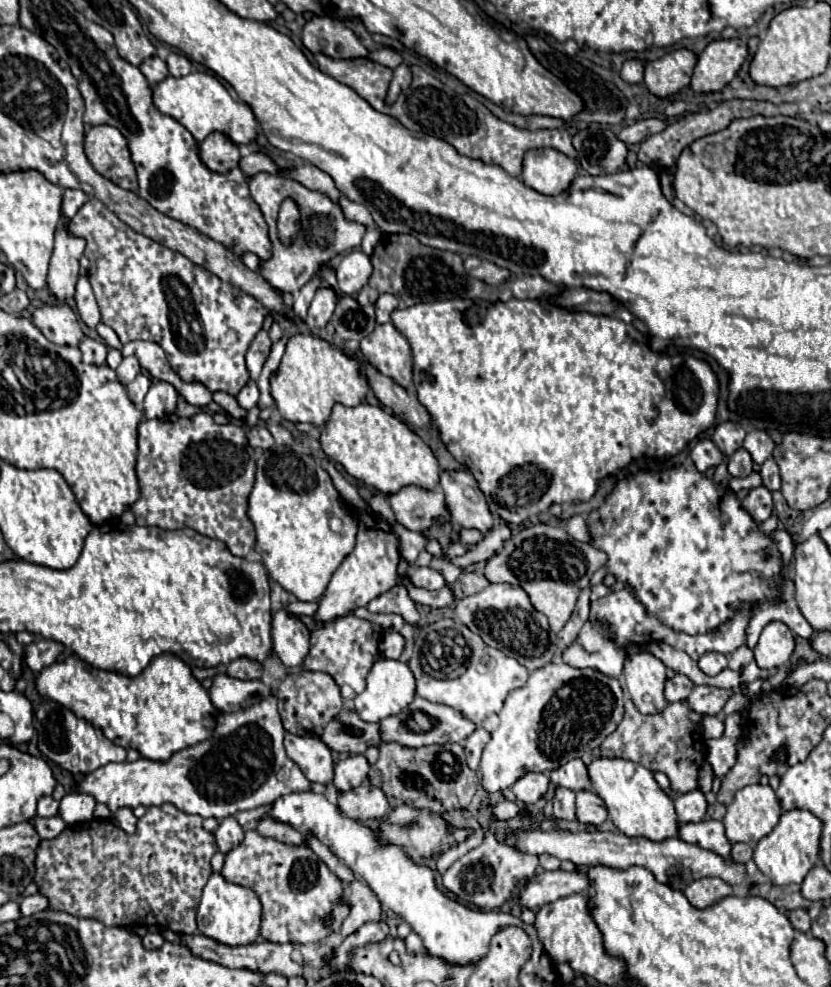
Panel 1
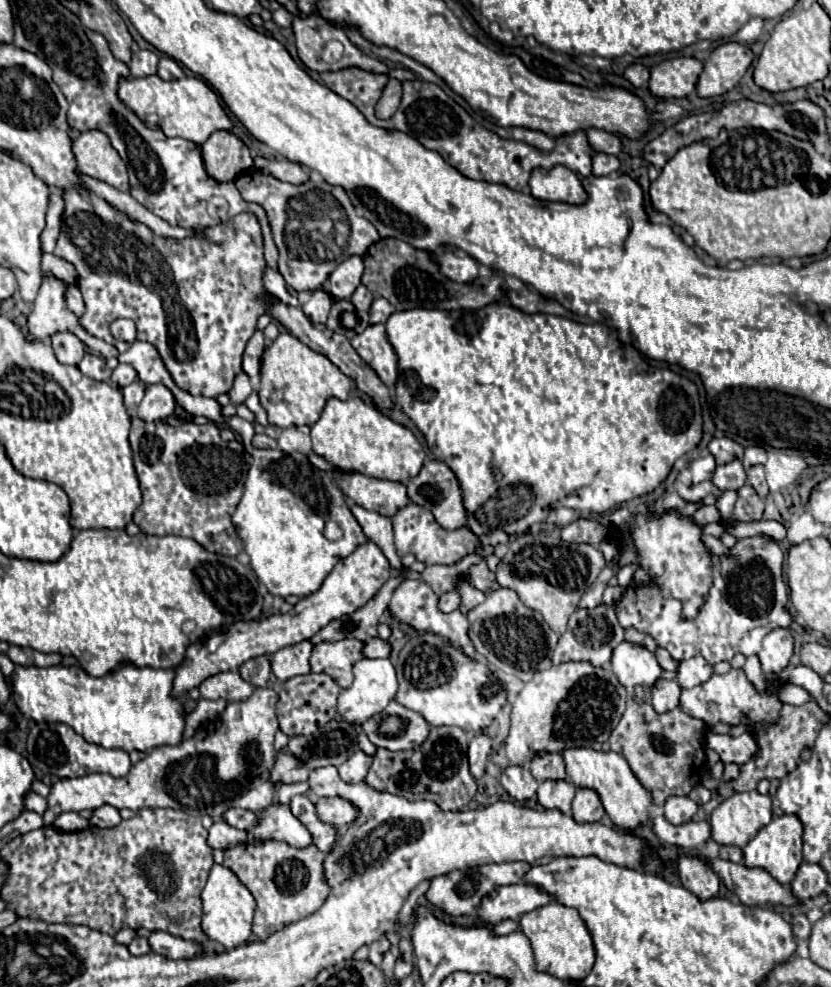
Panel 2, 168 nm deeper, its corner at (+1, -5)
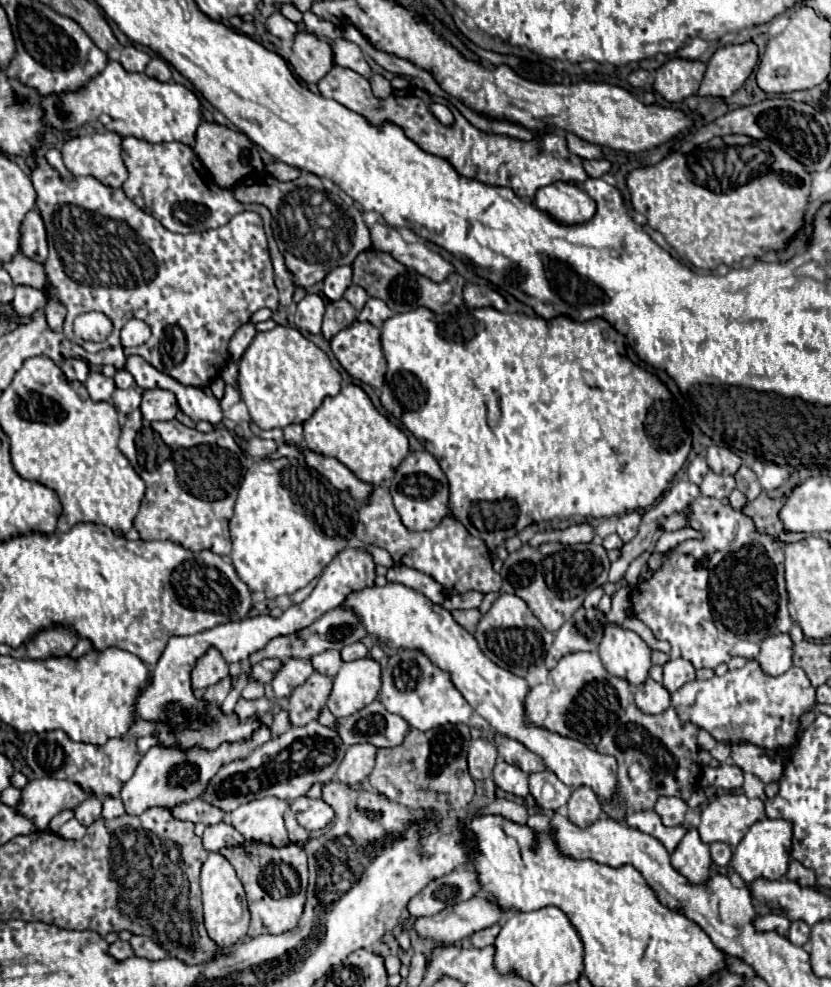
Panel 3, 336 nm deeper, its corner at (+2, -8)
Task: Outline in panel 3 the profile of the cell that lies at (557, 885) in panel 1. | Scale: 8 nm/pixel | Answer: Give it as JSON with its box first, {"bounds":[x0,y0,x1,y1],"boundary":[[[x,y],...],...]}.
{"bounds":[414,895,502,945],"boundary":[[[474,895],[468,901],[442,909],[438,915],[418,917],[414,921],[414,931],[420,937],[432,939],[436,943],[452,945],[464,937],[470,937],[480,929],[498,923],[500,915],[502,909],[494,905],[488,897]]]}

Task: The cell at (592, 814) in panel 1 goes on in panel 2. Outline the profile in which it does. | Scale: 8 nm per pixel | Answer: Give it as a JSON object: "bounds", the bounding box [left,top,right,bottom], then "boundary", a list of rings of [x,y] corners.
{"bounds":[573,788,605,824],"boundary":[[[579,788],[573,800],[573,820],[583,824],[583,822],[599,822],[603,818],[605,810],[603,804],[597,796],[595,790],[589,788]]]}

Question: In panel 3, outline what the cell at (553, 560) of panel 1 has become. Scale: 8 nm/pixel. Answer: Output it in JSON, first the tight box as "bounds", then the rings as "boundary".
{"bounds":[500,543,610,631],"boundary":[[[544,543],[540,547],[522,545],[518,551],[510,553],[504,561],[504,567],[500,571],[504,585],[502,591],[512,591],[528,603],[532,613],[540,619],[544,629],[558,631],[574,611],[578,611],[584,603],[584,597],[590,589],[600,587],[608,581],[608,569],[610,559],[606,555],[606,549],[596,543],[576,543],[576,545],[564,545],[564,543]]]}

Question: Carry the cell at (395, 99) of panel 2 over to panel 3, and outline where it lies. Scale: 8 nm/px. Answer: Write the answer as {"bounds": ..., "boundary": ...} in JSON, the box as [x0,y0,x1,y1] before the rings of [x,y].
{"bounds":[370,75,392,99],"boundary":[[[374,75],[374,77],[370,79],[370,85],[372,85],[372,93],[374,93],[376,97],[380,97],[380,99],[384,99],[384,97],[388,97],[388,95],[392,93],[390,81],[384,79],[382,75]]]}

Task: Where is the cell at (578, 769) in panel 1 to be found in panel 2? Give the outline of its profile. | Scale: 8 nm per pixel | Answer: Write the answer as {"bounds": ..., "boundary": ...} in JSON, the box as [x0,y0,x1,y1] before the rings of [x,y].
{"bounds":[531,754,565,782],"boundary":[[[537,754],[531,760],[531,774],[543,782],[543,780],[565,780],[565,764],[559,754]]]}

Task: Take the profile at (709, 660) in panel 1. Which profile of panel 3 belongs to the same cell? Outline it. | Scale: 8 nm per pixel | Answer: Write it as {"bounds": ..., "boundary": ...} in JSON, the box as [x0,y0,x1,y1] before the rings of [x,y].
{"bounds":[662,659,696,693],"boundary":[[[668,659],[664,665],[664,681],[662,685],[672,693],[676,691],[678,687],[682,687],[684,683],[688,681],[694,681],[696,679],[696,669],[692,667],[690,661],[686,659]]]}

